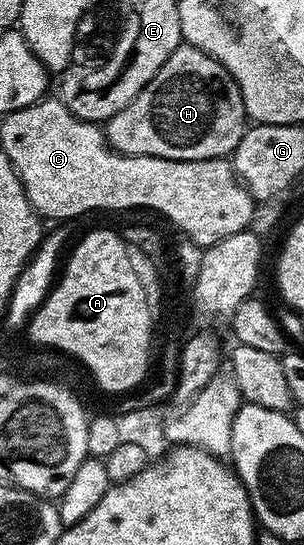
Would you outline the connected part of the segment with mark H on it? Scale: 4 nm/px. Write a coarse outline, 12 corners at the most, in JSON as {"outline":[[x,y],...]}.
{"outline":[[184,42],[103,124],[113,151],[228,157],[243,96]]}

